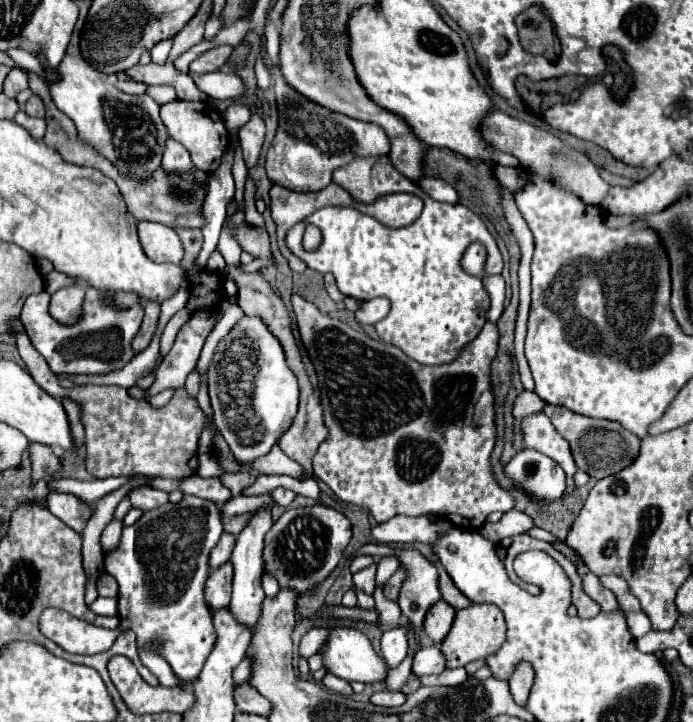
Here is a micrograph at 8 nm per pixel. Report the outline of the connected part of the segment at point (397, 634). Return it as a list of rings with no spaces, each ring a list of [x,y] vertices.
[[[397,627],[393,631],[387,631],[381,637],[381,657],[387,663],[387,667],[397,667],[407,655],[407,637],[405,629]]]

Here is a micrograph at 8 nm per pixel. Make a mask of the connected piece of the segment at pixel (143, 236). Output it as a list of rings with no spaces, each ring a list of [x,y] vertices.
[[[139,221],[137,231],[141,247],[151,261],[179,265],[183,259],[183,245],[171,227],[153,221]]]

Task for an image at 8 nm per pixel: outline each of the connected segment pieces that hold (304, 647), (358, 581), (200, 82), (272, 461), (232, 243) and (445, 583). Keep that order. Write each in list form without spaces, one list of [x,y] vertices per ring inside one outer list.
[[[311,629],[309,633],[303,635],[303,639],[299,643],[299,655],[303,659],[309,659],[323,647],[325,639],[327,639],[327,629]]]
[[[375,559],[375,563],[371,565],[371,567],[367,567],[367,569],[363,569],[363,571],[359,571],[359,573],[355,573],[352,576],[353,584],[359,589],[365,591],[368,595],[372,595],[375,591],[375,574],[377,571],[377,559]]]
[[[209,73],[209,75],[191,75],[197,87],[213,99],[235,99],[245,93],[245,87],[239,77],[229,73]]]
[[[278,439],[273,449],[265,455],[265,459],[261,457],[261,459],[255,463],[253,471],[257,471],[257,473],[285,473],[285,475],[297,477],[297,475],[301,473],[301,467],[283,455],[283,451],[281,447],[279,447]]]
[[[223,229],[221,231],[221,239],[219,239],[219,245],[217,249],[221,251],[227,267],[235,267],[239,265],[239,255],[241,255],[241,247],[237,247],[237,241],[231,239],[231,235]]]
[[[439,567],[439,591],[441,591],[443,601],[447,601],[455,609],[463,609],[463,607],[471,605],[471,601],[467,601],[465,595],[453,585],[451,577],[447,575],[447,571],[443,567]]]

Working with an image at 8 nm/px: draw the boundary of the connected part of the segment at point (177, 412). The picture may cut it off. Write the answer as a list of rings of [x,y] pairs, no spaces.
[[[19,319],[13,321],[15,341],[21,359],[25,361],[35,383],[49,395],[71,397],[83,405],[83,425],[85,425],[85,447],[87,447],[87,471],[97,477],[117,477],[117,475],[145,475],[145,477],[165,477],[165,479],[187,479],[195,475],[195,467],[189,467],[197,457],[197,441],[211,419],[197,405],[185,387],[177,389],[171,401],[155,409],[149,401],[137,401],[127,395],[123,387],[107,385],[85,385],[63,389],[57,383],[55,373],[47,367],[45,359],[31,347],[23,325]]]

